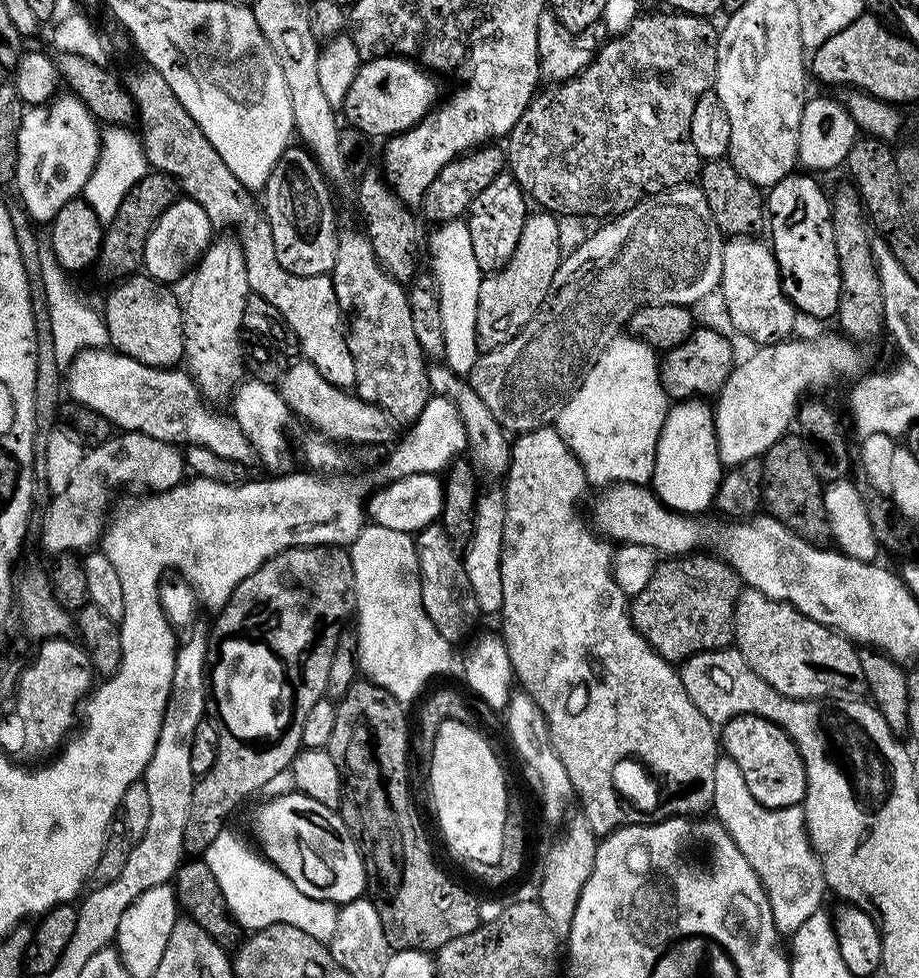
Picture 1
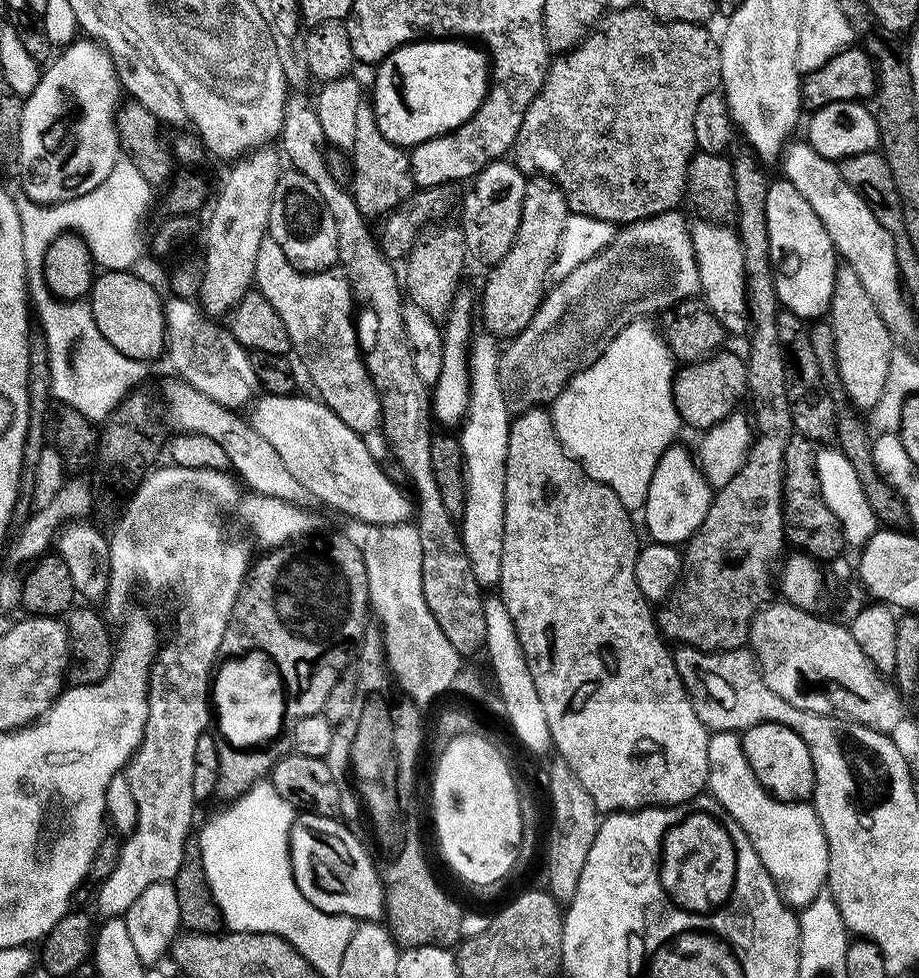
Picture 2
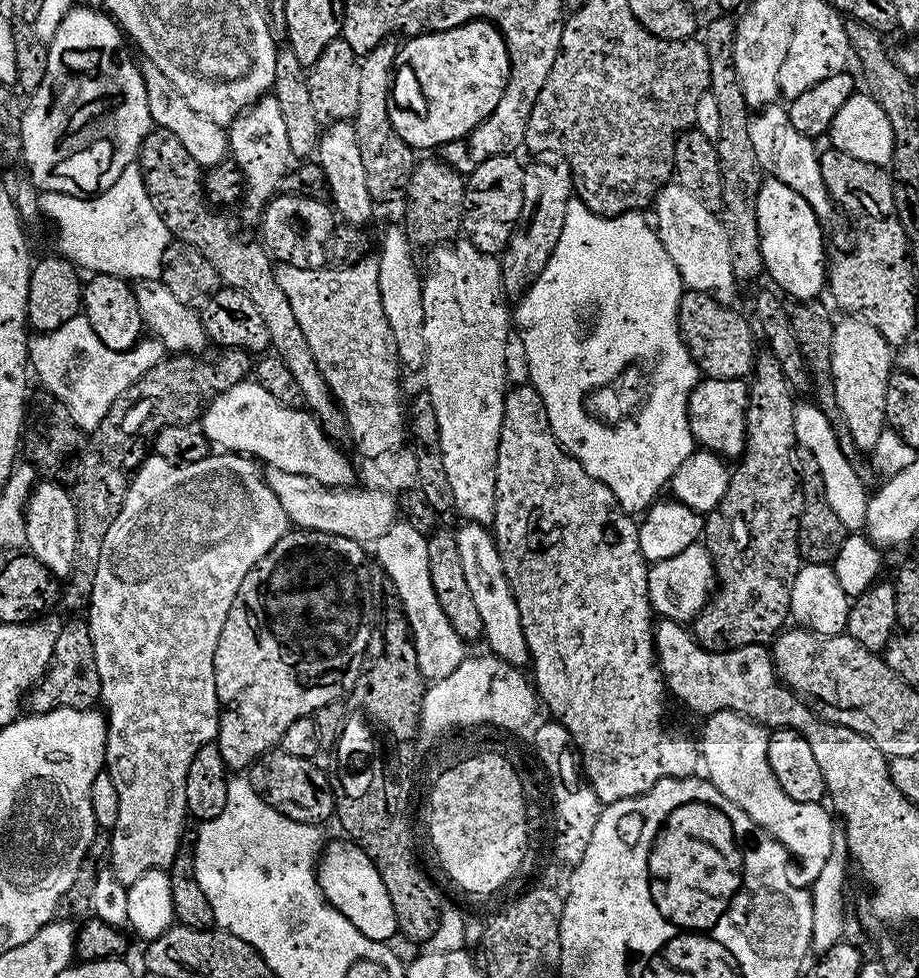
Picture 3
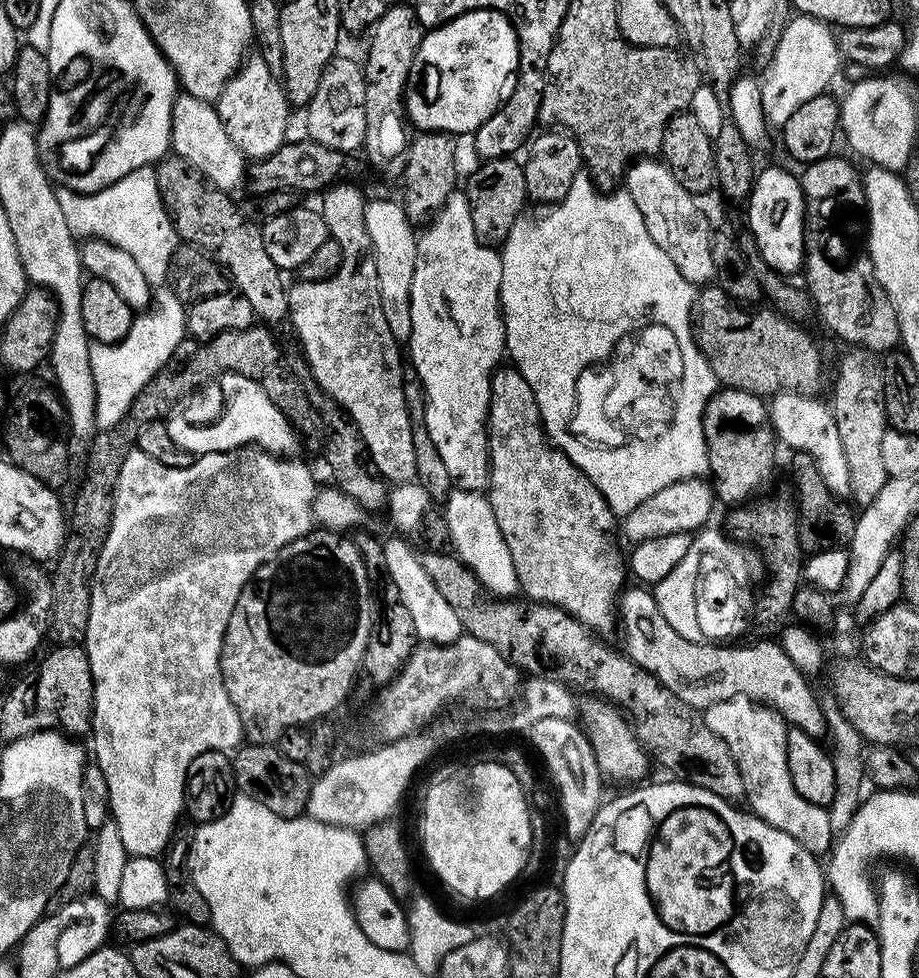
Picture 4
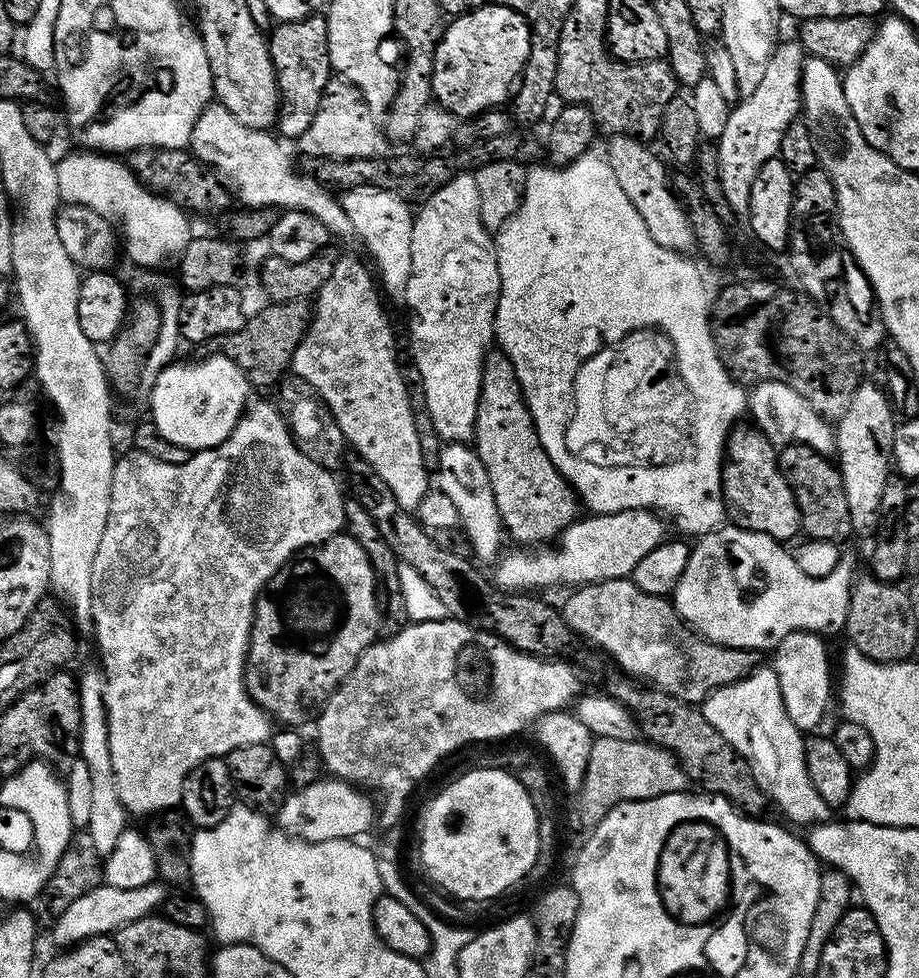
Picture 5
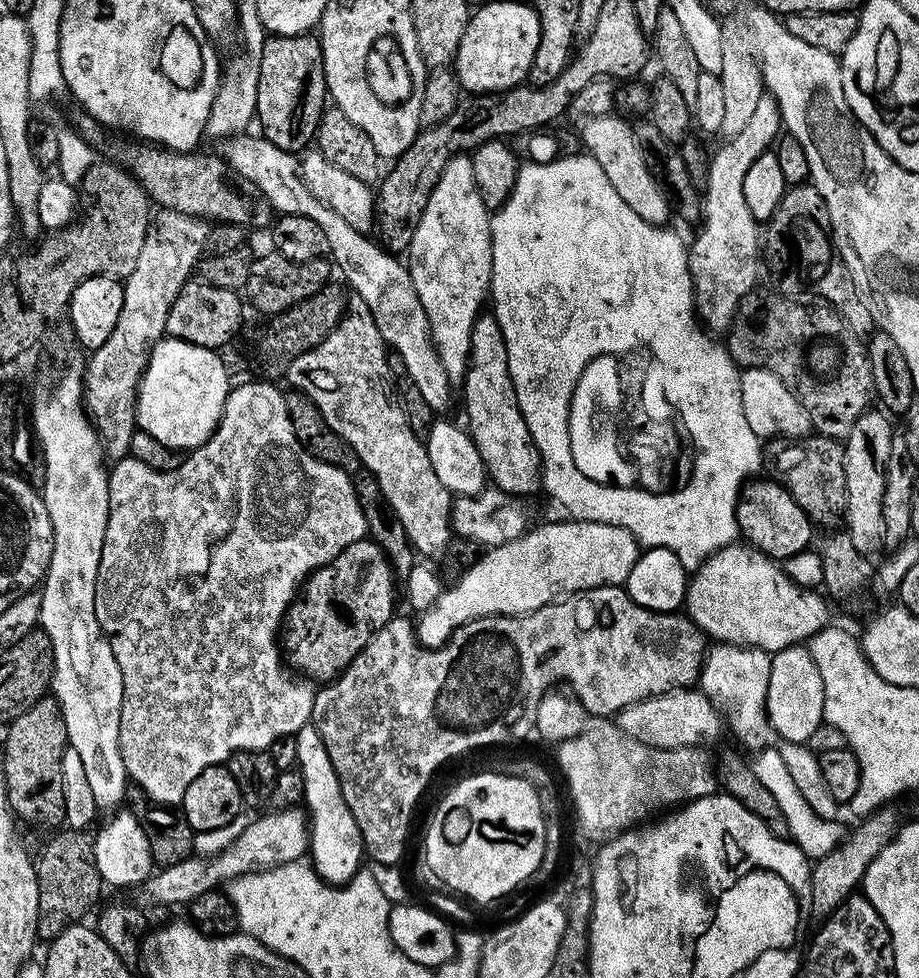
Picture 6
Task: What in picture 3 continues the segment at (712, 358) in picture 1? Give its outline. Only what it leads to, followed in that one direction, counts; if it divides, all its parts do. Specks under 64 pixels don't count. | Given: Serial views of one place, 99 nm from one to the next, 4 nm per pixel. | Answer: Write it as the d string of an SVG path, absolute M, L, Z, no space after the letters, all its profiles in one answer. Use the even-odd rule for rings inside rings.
M713 376L701 379L688 395L688 425L693 441L701 449L715 450L724 458L743 456L747 409L748 384L744 380Z

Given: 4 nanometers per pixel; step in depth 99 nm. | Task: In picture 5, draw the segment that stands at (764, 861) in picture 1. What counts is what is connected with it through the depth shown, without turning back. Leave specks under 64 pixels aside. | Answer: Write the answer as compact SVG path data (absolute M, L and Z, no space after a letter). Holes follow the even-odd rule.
M757 666L743 680L709 692L702 701L702 711L706 722L748 763L754 782L758 782L775 807L776 804L780 807L786 819L803 826L823 824L829 819L830 809L822 802L818 790L814 790L814 782L810 782L806 770L805 733L786 714L775 667Z

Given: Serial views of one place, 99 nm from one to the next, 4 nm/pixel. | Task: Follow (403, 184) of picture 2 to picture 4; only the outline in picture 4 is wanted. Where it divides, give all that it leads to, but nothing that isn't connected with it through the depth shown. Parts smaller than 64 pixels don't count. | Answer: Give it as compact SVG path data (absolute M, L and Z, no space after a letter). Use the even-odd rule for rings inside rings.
M389 3L386 14L382 14L382 18L371 29L372 42L368 46L368 57L362 60L366 86L366 136L362 152L368 155L369 162L378 171L396 178L403 177L408 161L406 153L410 143L410 128L405 120L406 93L408 78L412 75L412 63L425 33L415 8L404 4Z

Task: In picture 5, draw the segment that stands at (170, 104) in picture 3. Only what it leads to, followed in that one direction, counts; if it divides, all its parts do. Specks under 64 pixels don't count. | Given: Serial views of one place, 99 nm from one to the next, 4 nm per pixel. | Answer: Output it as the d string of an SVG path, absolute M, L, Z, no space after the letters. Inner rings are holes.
M211 102L202 110L191 131L189 149L200 164L211 169L231 189L235 199L241 200L241 205L249 209L270 207L305 212L318 218L333 237L349 235L352 227L339 199L313 175L303 176L295 172L287 154L276 145L277 137L272 134L268 130L242 126L226 106Z

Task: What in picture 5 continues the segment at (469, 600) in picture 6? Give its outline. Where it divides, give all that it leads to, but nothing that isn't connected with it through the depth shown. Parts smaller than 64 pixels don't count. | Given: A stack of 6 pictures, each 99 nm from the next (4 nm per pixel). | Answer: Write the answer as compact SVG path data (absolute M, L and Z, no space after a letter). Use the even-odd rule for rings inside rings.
M647 508L607 514L588 514L585 517L585 520L584 517L577 518L570 527L564 529L558 537L558 542L551 546L544 546L536 551L516 550L520 552L512 552L509 556L501 555L495 565L495 567L497 566L496 580L494 576L495 587L506 592L528 594L533 590L540 590L536 588L556 588L560 583L583 586L597 584L600 580L622 580L631 577L634 566L638 566L638 562L642 562L642 558L646 558L646 554L650 554L650 550L654 550L666 539L665 517Z

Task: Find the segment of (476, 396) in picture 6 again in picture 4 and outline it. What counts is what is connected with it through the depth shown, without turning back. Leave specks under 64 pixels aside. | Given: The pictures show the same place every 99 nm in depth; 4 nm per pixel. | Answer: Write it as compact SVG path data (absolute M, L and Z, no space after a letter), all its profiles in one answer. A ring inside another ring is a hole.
M501 366L492 373L490 382L490 406L488 407L488 459L490 461L490 471L488 474L488 489L486 495L490 506L494 510L494 518L498 518L498 530L502 530L502 538L506 538L506 547L510 549L510 558L514 558L514 570L518 570L518 582L520 583L523 595L529 601L538 604L552 604L556 608L561 608L563 612L569 612L576 620L587 626L597 634L605 634L612 627L618 624L618 597L626 587L624 572L626 576L626 560L620 557L620 548L616 545L616 540L611 536L611 532L618 528L618 517L610 510L606 498L590 482L590 478L576 465L576 462L560 451L548 438L548 433L544 431L540 411L538 410L538 398L534 398L534 390L530 390L530 382L522 378L522 374L515 366Z

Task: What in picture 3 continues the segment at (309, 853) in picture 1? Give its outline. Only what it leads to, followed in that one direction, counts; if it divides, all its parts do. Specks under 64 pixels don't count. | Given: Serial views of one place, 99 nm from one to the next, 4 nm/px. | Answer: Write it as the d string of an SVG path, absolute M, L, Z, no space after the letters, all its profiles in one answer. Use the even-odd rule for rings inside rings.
M339 839L329 848L327 845L318 856L316 880L325 900L333 904L343 916L350 918L350 922L354 922L354 926L358 926L358 930L362 930L366 938L391 941L391 936L395 937L398 932L396 915L390 902L390 894L386 894L386 886L382 886L376 864L355 843Z

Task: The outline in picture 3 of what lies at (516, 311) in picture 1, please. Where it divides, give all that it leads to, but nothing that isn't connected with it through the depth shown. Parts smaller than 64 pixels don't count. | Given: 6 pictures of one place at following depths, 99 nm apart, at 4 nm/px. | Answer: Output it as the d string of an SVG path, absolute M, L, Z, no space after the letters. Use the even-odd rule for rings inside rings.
M547 159L537 160L540 160L537 164L524 164L522 214L500 260L500 279L503 280L505 293L508 294L523 293L529 284L535 282L538 274L542 274L546 262L550 262L550 254L554 254L554 246L558 246L562 226L566 226L568 203L574 199L572 171L567 163L547 164L544 161Z

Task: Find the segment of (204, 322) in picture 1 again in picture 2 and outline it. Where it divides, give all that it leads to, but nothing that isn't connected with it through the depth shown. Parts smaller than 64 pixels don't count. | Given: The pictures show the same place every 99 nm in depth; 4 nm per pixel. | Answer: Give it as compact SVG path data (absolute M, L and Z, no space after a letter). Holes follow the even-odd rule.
M265 146L239 157L229 168L232 169L220 193L217 196L215 193L212 213L204 228L204 236L208 241L204 244L202 254L204 277L198 303L212 318L220 318L231 312L232 307L253 287L258 246L268 231L274 186L278 186L282 171L282 156L275 147Z

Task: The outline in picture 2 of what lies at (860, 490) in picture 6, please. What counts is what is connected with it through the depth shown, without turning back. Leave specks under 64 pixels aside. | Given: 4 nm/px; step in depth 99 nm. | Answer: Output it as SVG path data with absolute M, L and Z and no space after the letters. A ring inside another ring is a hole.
M837 267L834 294L826 316L832 326L834 346L837 348L838 374L841 376L848 401L856 410L871 410L882 398L886 386L894 337L889 332L886 322L882 322L878 306L870 302L866 286L862 286L858 274L854 274L852 268Z

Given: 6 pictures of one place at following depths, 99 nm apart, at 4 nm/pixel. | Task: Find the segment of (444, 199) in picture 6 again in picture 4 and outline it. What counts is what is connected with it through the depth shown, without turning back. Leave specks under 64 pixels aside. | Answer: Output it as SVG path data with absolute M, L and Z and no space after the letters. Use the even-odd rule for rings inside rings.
M467 191L451 192L416 241L414 282L410 282L412 333L406 341L406 348L412 351L410 364L415 368L428 399L424 415L426 430L430 430L430 439L438 449L438 454L442 454L446 470L450 470L453 485L465 492L484 492L488 488L490 461L487 423L492 397L490 382L492 373L501 367L506 356L504 314L500 310L501 286L502 262L499 251L478 238Z

